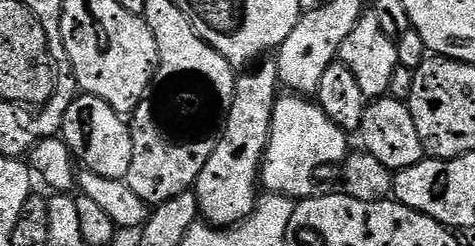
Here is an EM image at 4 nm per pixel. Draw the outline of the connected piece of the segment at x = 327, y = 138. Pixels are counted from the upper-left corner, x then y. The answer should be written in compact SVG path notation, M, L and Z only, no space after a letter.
M282 95L274 104L270 120L270 138L262 156L260 185L266 193L305 199L315 196L316 171L320 167L338 167L348 156L348 135L313 100L302 95Z

